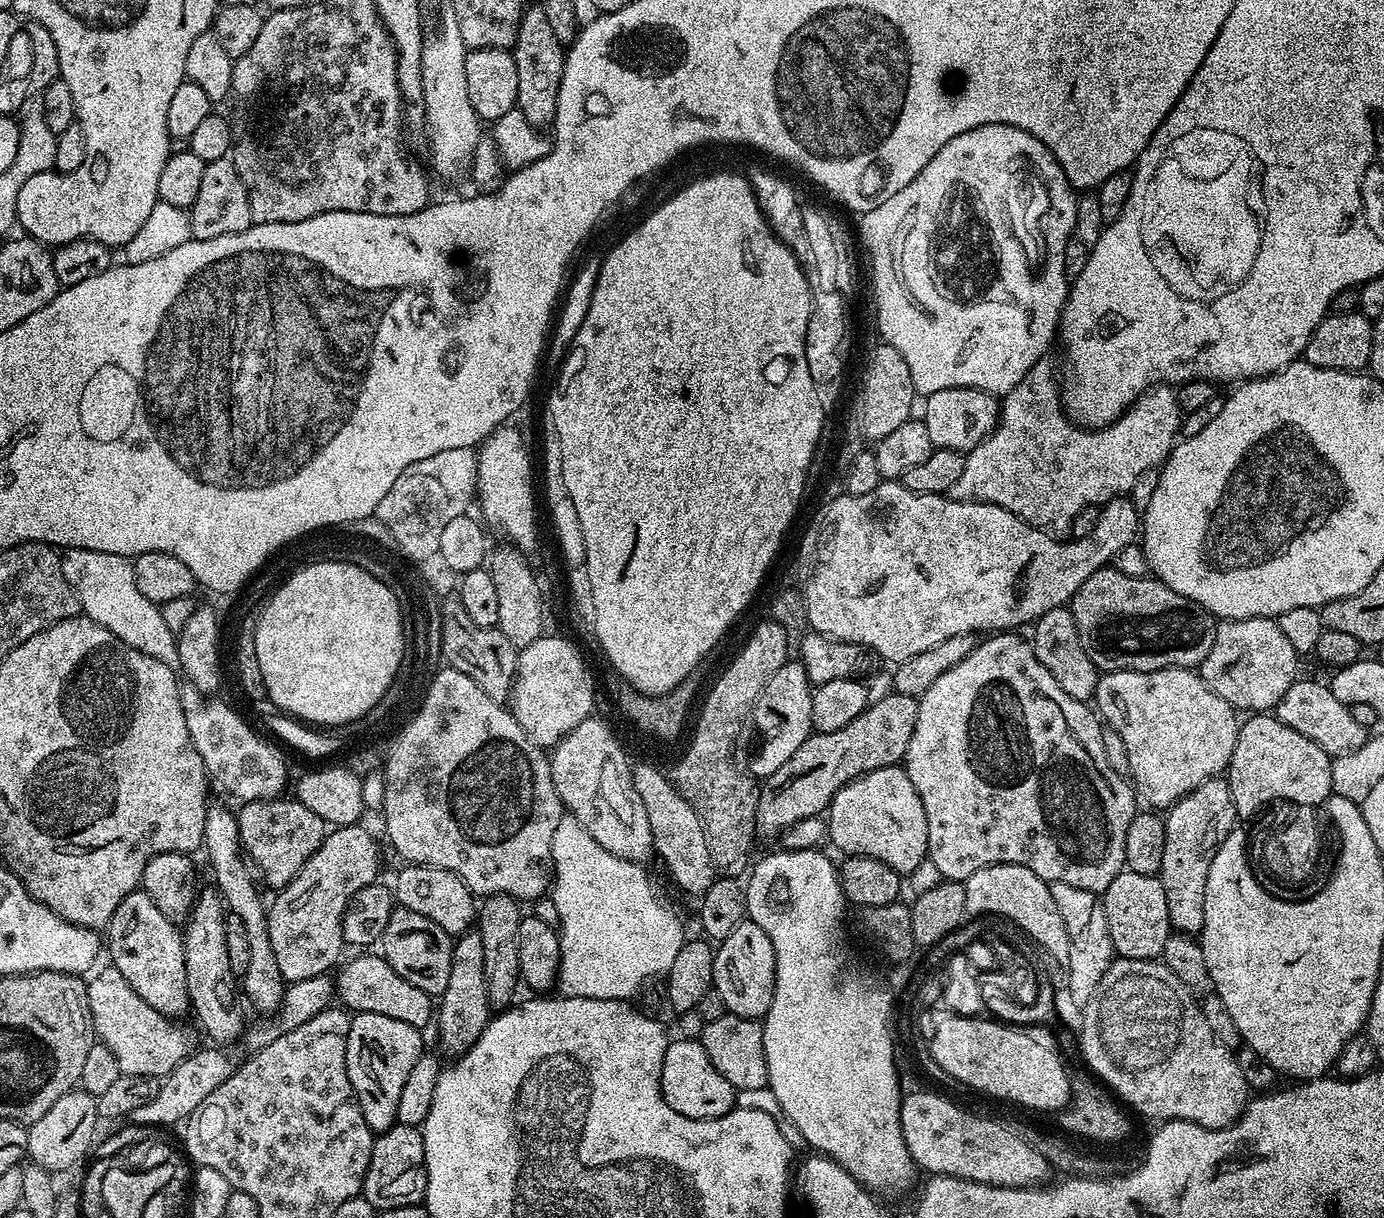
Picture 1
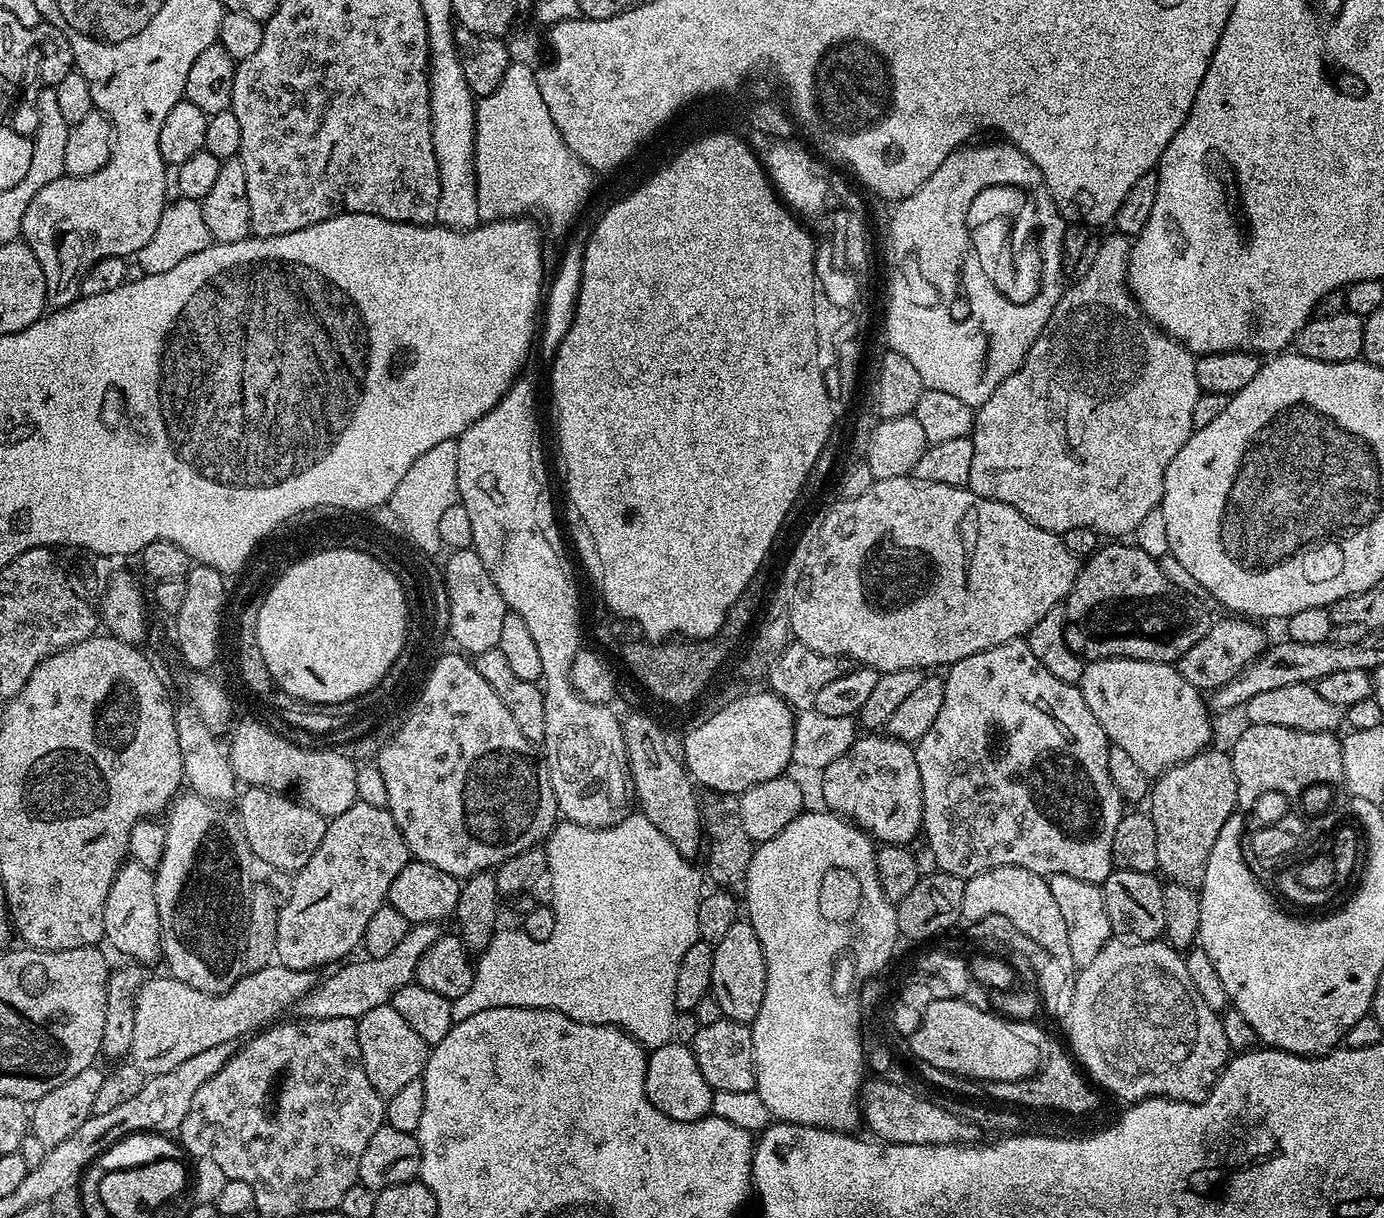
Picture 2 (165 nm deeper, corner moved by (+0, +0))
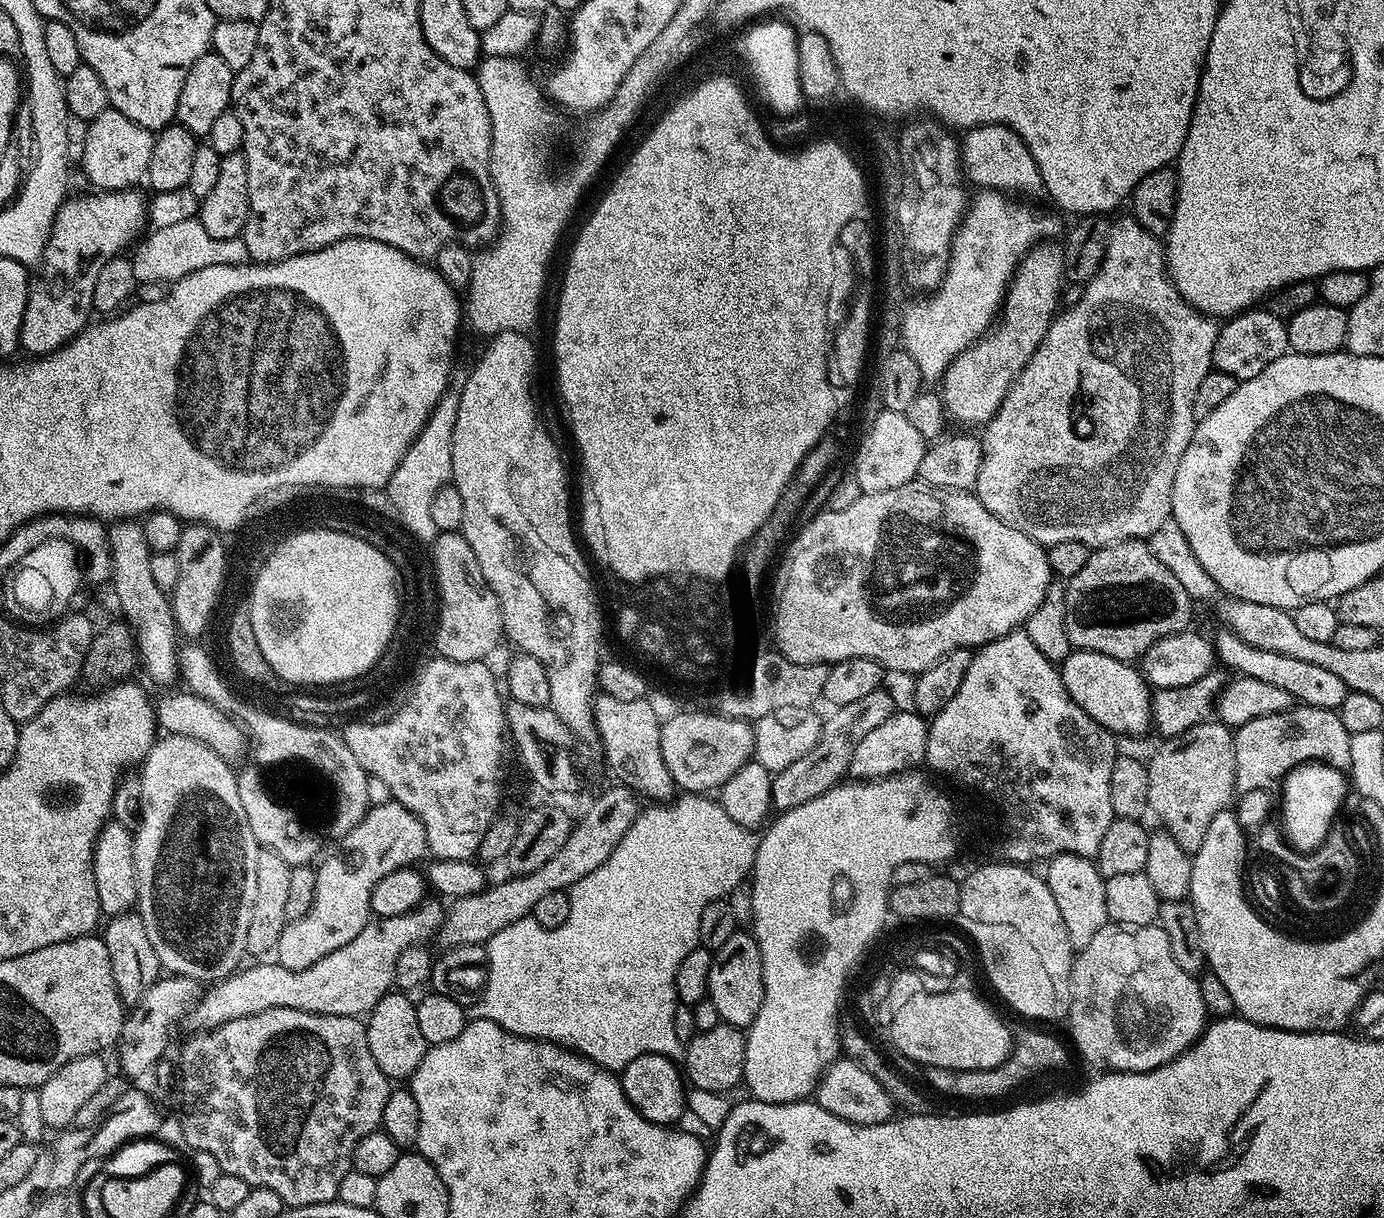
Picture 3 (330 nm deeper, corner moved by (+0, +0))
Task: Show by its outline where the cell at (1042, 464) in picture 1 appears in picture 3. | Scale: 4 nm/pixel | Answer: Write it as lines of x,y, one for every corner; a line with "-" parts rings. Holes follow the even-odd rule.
1131,214
1111,221
1102,266
1098,266
1098,274
1083,285
1081,292
1084,293
1065,312
1063,309
1053,319
1038,350
1034,350
1030,362
1010,386
1002,406
982,428
982,470
978,470
974,495
980,499
982,506
986,506
986,510
990,510
990,514
1016,525
1027,536
1045,546
1054,542
1080,541
1088,547
1097,548
1116,544
1118,540
1147,538
1171,517
1174,477
1198,423
1193,414
1194,394
1198,394
1202,378
1213,371
1214,342
1220,333
1220,324
1186,302
1174,286
1168,276
1168,261
1164,259
1161,237
1150,234
1150,230
1140,225

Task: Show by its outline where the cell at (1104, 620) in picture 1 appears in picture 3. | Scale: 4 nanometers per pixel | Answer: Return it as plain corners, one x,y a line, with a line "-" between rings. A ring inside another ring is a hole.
1143,539
1118,540
1116,544
1097,547
1090,554
1090,562
1066,582
1064,589
1066,602
1066,634
1070,634
1073,649
1085,648
1091,652
1101,652
1110,658
1139,661
1158,642
1167,636
1185,631
1192,620
1192,597
1182,590
1178,578
1154,558
1150,546

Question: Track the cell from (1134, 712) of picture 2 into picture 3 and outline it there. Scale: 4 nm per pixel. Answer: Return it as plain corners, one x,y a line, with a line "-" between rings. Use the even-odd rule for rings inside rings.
1081,648
1072,651
1059,665
1058,671
1070,698
1074,698
1074,702
1094,718
1094,722
1117,737
1140,736
1147,728
1153,727
1153,689
1144,679
1143,671
1129,661

